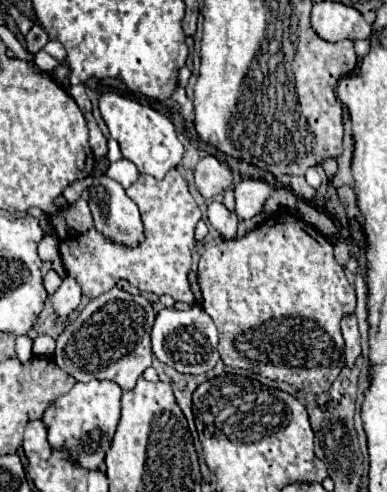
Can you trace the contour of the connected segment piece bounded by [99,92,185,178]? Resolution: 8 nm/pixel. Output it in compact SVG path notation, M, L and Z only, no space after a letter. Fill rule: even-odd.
M115 92L101 94L99 110L109 128L111 138L119 142L123 158L131 160L139 168L139 172L151 174L155 178L163 178L171 168L175 168L181 162L185 150L175 134L173 122L167 116L159 114L151 106L143 106L135 100L127 100Z

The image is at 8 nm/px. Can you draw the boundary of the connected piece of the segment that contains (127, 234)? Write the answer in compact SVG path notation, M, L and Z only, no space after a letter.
M103 174L99 178L93 178L93 184L87 188L87 192L89 192L89 208L93 214L93 224L95 224L97 232L101 232L107 240L113 240L113 244L125 244L127 248L137 248L137 244L141 244L141 240L145 240L139 208L125 194L125 190L119 182L111 180Z

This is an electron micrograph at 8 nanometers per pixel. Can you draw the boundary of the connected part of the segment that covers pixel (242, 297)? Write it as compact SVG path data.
M273 214L239 240L209 246L199 260L203 310L219 330L219 356L225 366L281 380L297 390L323 394L343 368L341 320L355 312L355 290L333 256L333 246L311 224L293 214Z

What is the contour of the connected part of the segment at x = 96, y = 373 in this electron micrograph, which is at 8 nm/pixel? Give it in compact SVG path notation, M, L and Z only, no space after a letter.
M119 288L93 298L79 316L65 326L63 334L57 338L57 350L53 360L61 370L71 374L79 382L89 380L111 380L123 390L135 388L137 378L151 366L151 326L155 320L153 306L143 296L127 294Z

